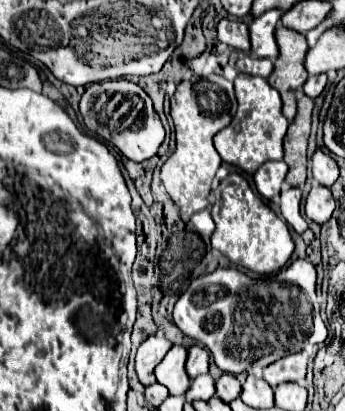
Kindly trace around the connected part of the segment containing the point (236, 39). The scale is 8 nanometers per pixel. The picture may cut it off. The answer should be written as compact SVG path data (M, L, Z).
M222 19L216 25L218 31L218 41L240 49L240 51L250 51L250 35L248 35L248 25L238 19Z

